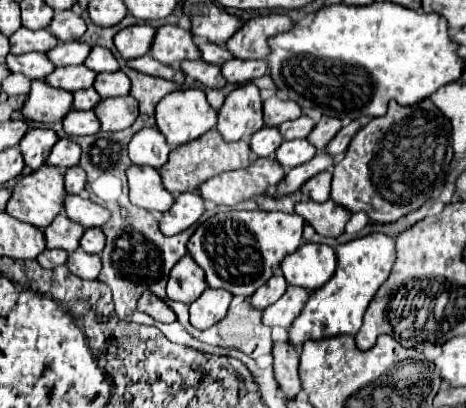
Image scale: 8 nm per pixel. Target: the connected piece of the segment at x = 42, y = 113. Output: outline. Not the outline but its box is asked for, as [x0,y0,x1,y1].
[22,81,72,123]

